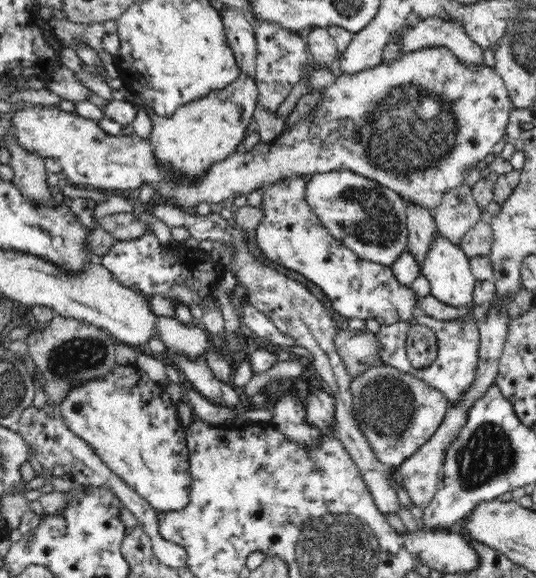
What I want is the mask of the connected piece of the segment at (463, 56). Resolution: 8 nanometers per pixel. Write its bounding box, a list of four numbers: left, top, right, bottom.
[396,18,485,70]

